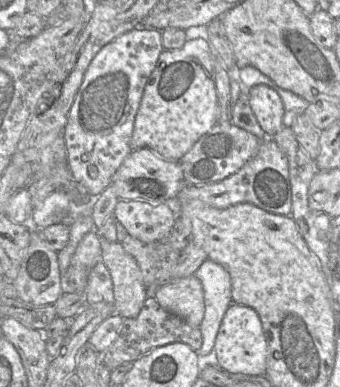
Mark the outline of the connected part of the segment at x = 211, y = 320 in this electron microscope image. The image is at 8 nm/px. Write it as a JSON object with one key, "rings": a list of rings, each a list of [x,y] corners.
{"rings":[[[206,259],[194,275],[202,284],[205,304],[204,317],[199,326],[202,345],[196,352],[202,359],[210,359],[223,316],[232,304],[231,278],[222,265],[210,259]]]}

